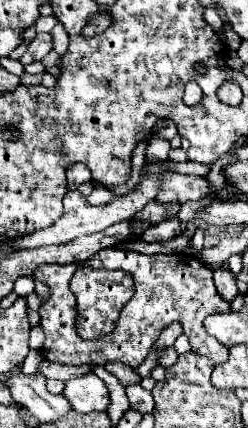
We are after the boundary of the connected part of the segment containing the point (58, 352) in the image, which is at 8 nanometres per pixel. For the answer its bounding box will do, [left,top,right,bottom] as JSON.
[35,248,229,368]

